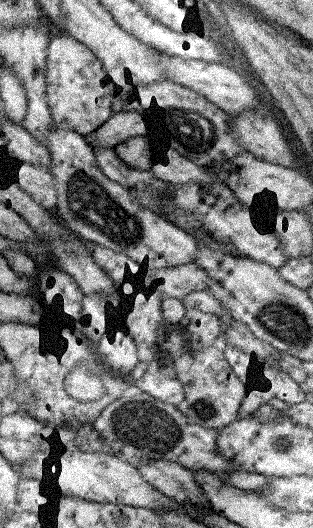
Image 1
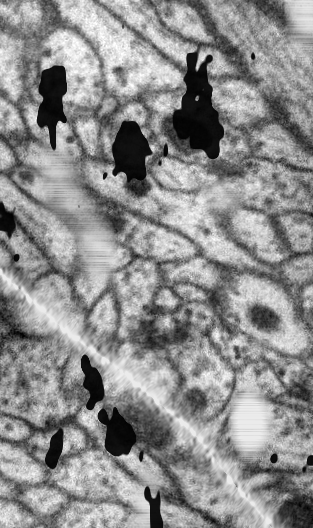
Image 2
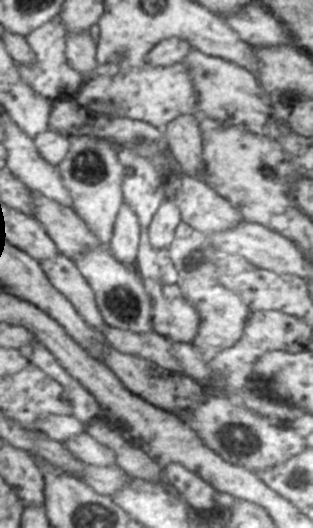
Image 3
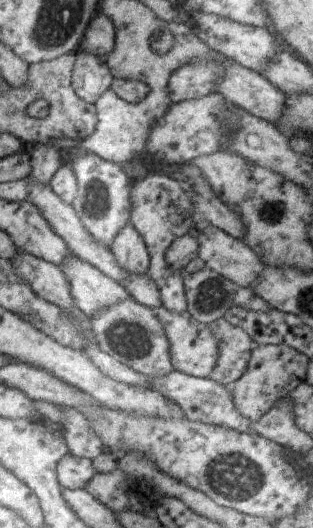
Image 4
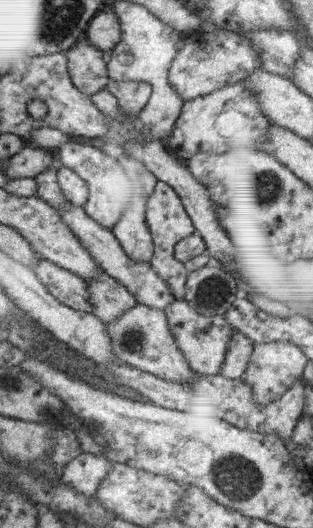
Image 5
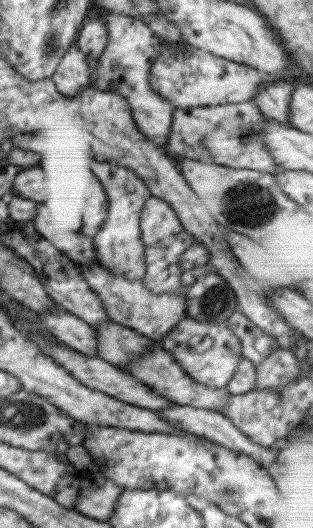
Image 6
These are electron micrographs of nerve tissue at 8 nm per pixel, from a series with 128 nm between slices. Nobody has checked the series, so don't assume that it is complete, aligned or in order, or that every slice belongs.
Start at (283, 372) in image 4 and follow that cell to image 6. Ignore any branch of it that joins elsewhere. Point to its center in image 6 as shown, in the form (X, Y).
(280, 369)

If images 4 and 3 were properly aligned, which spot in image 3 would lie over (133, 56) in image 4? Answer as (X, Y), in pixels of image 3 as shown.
(125, 16)

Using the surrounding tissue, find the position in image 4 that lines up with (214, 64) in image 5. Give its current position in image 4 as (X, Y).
(213, 65)

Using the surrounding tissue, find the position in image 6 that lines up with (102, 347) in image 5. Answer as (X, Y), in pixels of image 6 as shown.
(89, 379)

